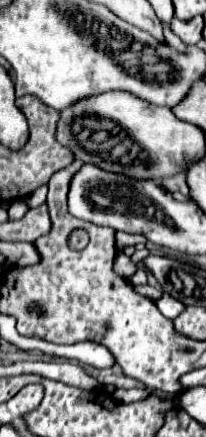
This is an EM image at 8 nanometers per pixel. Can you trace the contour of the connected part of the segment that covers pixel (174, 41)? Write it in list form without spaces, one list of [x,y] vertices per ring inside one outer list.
[[[162,22],[162,24],[163,24],[163,33],[167,43],[170,46],[176,48],[179,52],[185,52],[186,51],[185,43],[183,43],[178,36],[171,32],[169,25],[165,24],[164,22]]]

